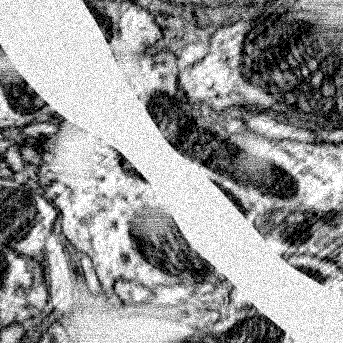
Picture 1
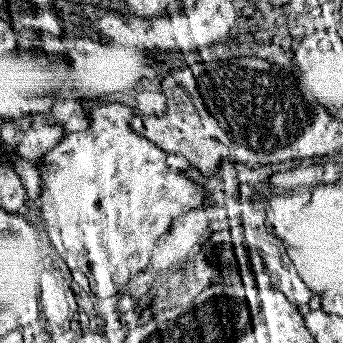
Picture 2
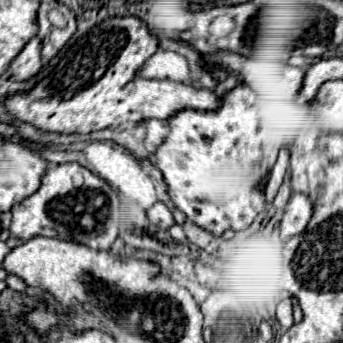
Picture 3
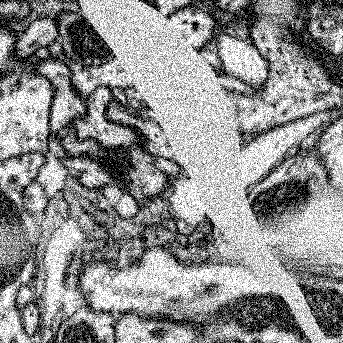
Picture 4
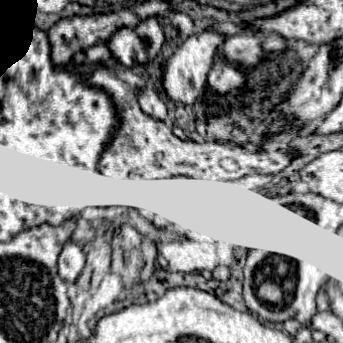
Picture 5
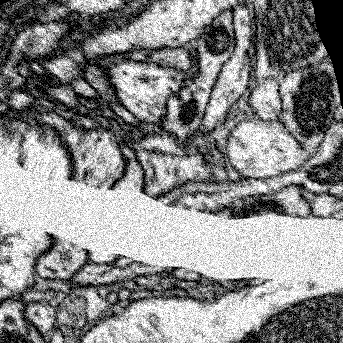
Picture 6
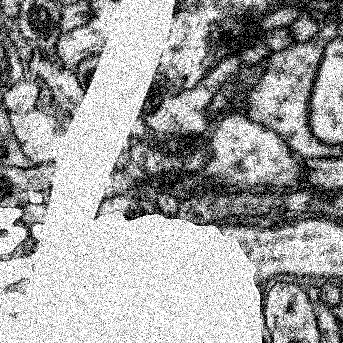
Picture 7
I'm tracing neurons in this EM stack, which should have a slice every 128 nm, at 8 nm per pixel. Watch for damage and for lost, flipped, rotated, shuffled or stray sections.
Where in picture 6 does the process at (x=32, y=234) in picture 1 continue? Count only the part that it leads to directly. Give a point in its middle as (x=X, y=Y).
(x=42, y=315)

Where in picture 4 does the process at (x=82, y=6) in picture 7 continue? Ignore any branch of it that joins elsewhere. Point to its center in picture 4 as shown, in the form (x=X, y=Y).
(x=231, y=2)

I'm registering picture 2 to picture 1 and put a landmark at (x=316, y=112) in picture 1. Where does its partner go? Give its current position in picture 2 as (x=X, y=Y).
(x=265, y=146)

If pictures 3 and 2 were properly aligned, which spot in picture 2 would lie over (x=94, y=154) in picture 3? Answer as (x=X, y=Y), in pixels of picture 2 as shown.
(x=215, y=208)

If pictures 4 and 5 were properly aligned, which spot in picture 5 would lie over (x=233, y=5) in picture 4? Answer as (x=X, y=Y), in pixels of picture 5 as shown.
(x=224, y=48)

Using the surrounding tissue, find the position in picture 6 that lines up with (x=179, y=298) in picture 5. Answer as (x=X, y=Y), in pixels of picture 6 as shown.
(x=147, y=308)

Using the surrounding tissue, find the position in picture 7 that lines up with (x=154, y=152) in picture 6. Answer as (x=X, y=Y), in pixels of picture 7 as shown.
(x=188, y=117)

